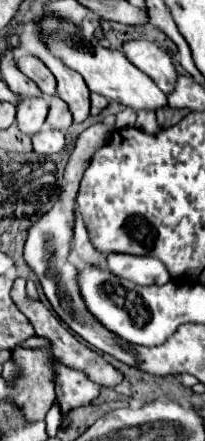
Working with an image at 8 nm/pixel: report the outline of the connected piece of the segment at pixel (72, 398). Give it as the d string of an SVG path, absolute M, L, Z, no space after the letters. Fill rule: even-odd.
M55 364L55 392L57 392L57 404L61 408L61 414L67 414L69 410L89 406L101 392L101 384L91 382L85 372L71 370L63 364ZM95 396L95 398L85 398Z

